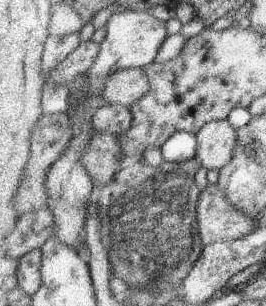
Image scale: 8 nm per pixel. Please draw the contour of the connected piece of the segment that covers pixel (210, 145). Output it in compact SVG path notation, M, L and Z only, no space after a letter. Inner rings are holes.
M214 120L198 135L198 158L208 170L223 169L232 163L238 148L238 129L227 120Z

